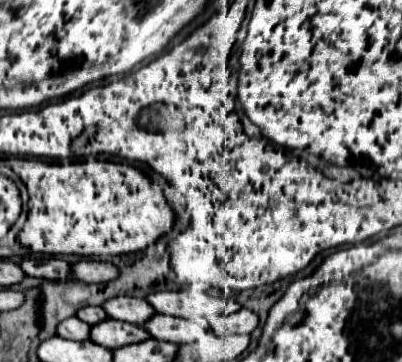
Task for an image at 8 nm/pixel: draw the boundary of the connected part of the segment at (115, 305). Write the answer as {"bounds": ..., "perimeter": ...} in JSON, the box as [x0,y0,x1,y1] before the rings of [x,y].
{"bounds":[103,296,155,326],"perimeter":[[[129,296],[107,300],[103,308],[109,314],[109,318],[123,320],[123,322],[137,324],[137,326],[143,326],[151,316],[155,316],[155,308],[151,308],[151,304],[139,298],[129,298]]]}

